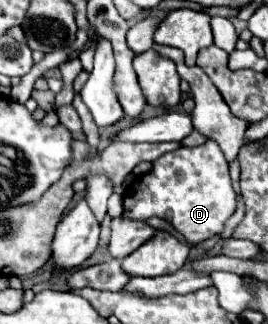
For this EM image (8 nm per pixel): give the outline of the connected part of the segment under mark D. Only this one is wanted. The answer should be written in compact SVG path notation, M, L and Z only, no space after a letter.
M206 141L198 147L180 147L176 151L164 153L158 157L158 161L152 163L154 169L146 175L140 175L134 179L132 185L128 185L124 193L124 217L144 221L148 217L160 217L168 221L190 245L198 245L214 235L218 235L226 223L226 219L236 211L236 193L230 181L228 163L224 159L224 153L214 141Z

